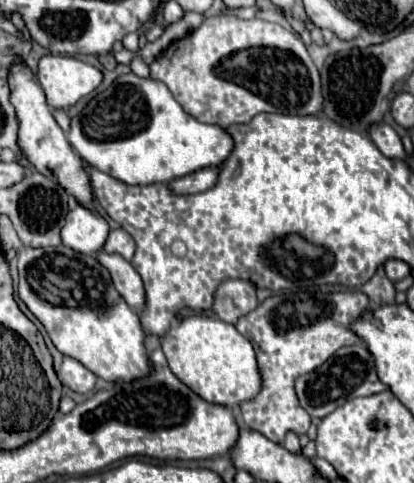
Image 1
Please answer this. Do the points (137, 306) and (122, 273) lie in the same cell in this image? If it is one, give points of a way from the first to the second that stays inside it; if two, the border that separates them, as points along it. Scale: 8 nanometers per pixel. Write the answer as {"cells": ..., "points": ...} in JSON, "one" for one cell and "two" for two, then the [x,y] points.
{"cells":"one","points":[[133,298],[128,286]]}

